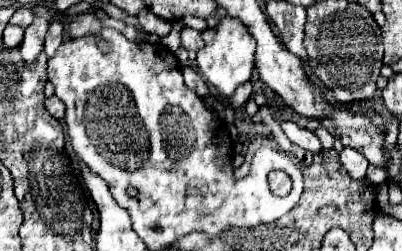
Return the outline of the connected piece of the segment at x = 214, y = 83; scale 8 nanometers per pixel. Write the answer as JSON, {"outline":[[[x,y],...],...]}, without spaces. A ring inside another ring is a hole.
{"outline":[[[225,16],[215,28],[205,28],[201,34],[205,48],[197,52],[199,72],[217,94],[231,98],[235,88],[251,78],[251,72],[255,68],[255,38],[249,34],[247,26],[243,26],[241,20],[235,20],[231,16]]]}

